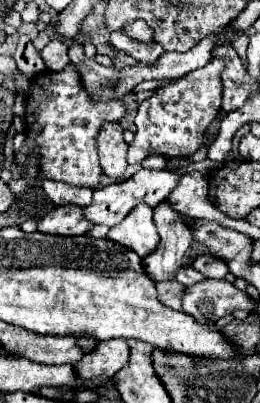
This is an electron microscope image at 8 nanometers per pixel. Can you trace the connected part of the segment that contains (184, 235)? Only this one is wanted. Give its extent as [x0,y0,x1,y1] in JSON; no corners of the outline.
[142,200,192,282]

